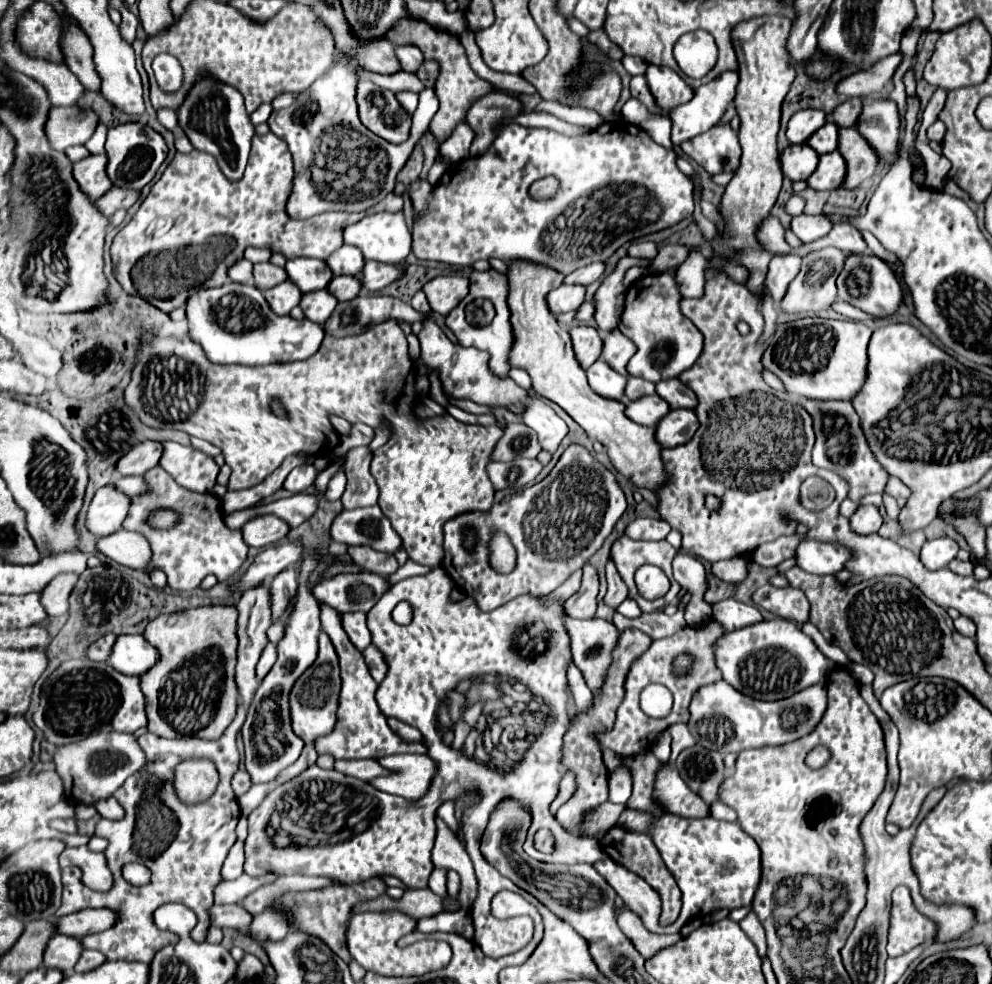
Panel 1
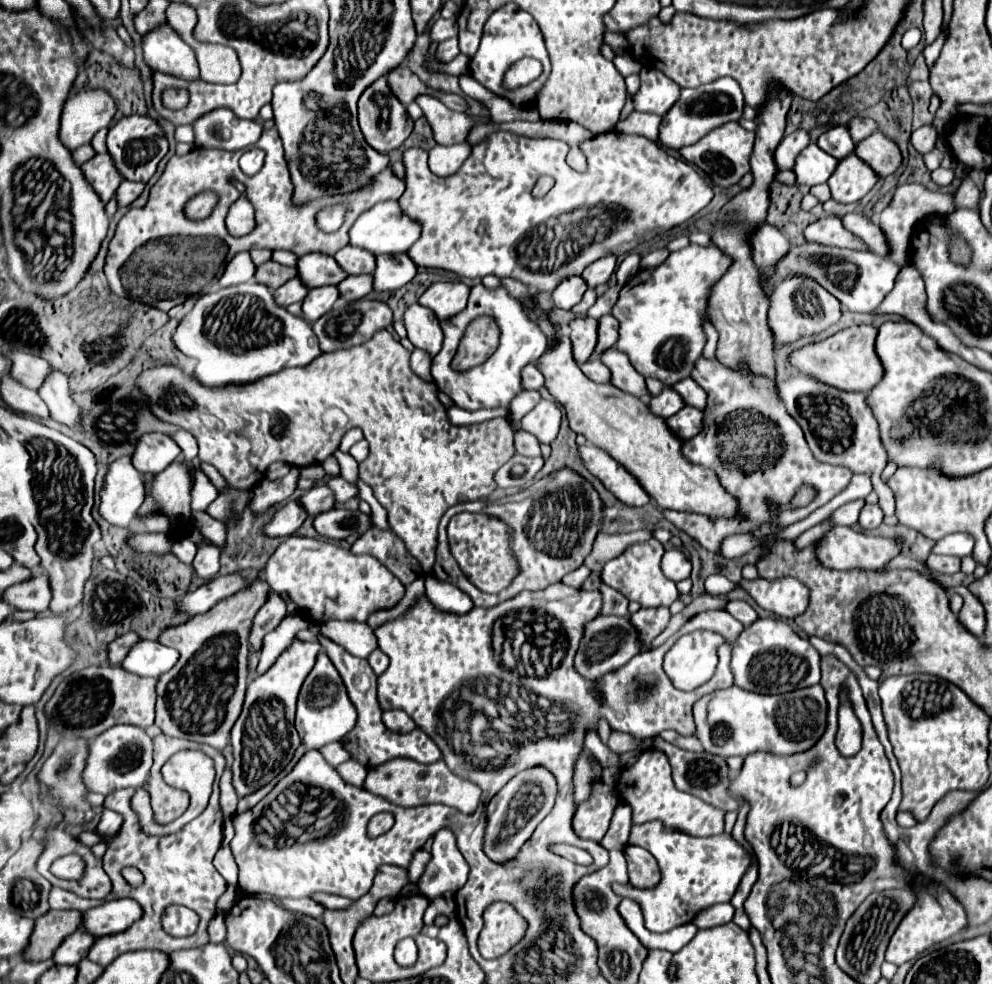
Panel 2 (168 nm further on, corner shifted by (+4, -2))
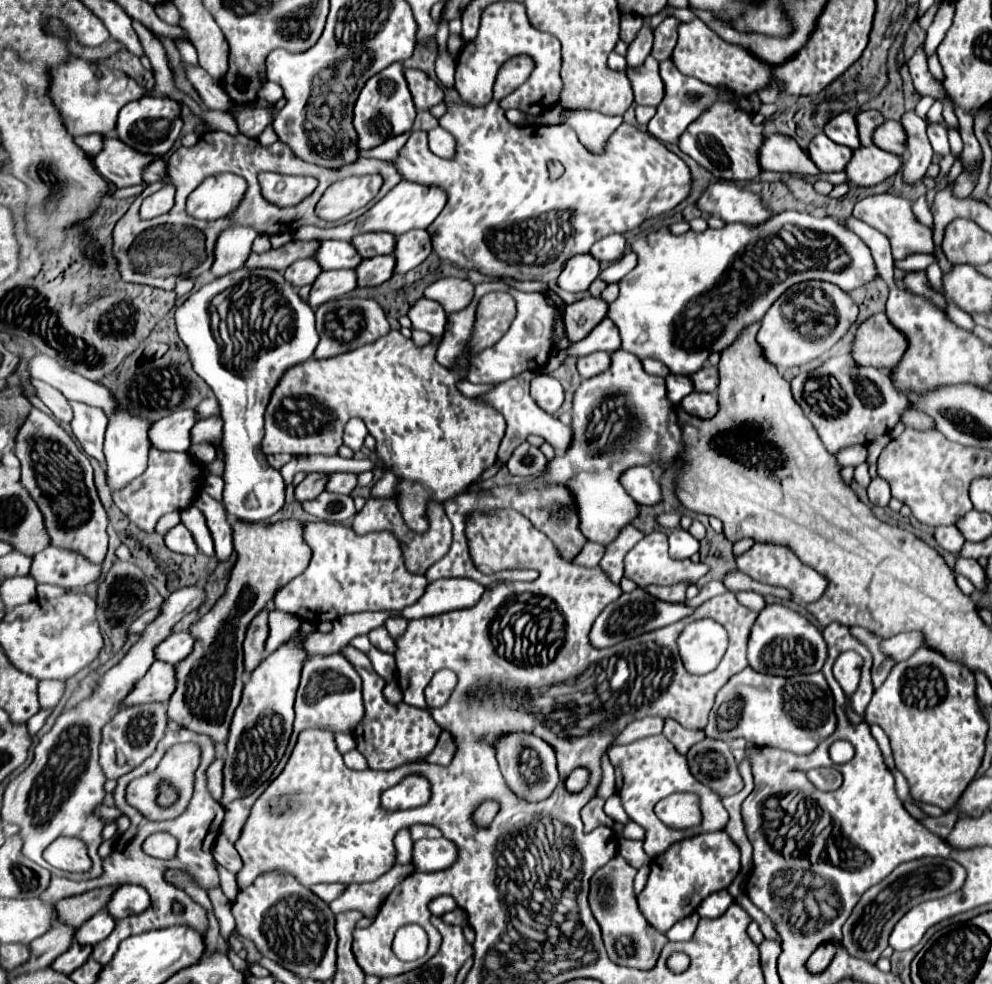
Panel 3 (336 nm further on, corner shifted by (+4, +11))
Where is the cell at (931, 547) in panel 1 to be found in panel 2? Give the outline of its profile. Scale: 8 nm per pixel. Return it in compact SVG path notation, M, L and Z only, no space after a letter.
M958 532L958 534L950 534L942 540L938 540L932 552L934 554L952 554L952 556L964 558L964 556L972 556L972 550L974 550L974 538L970 534Z

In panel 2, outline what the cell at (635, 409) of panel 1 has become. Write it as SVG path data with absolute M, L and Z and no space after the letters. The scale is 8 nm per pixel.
M664 388L658 396L654 396L650 400L650 410L656 412L656 416L662 416L662 418L668 418L672 414L676 414L678 410L682 410L686 404L682 400L682 396L674 390L674 388Z

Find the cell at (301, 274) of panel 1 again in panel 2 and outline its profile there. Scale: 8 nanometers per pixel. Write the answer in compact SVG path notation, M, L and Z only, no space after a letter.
M308 252L298 260L298 276L308 288L326 286L326 284L340 284L348 274L340 268L334 256L322 252Z

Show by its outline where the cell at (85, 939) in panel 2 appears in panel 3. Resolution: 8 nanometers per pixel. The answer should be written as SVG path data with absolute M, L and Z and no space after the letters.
M98 911L92 919L88 919L82 927L78 927L76 943L96 945L112 933L112 917L106 911Z

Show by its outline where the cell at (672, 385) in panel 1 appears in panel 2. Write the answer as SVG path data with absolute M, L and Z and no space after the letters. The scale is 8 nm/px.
M686 378L686 380L678 382L678 384L674 384L674 390L682 394L686 404L704 410L704 406L706 406L706 392L692 378Z

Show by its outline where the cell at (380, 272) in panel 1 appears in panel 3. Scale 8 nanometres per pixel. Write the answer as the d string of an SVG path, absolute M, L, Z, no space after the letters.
M414 229L396 237L396 245L392 251L396 259L394 273L406 273L418 267L430 255L430 251L430 237L424 229Z

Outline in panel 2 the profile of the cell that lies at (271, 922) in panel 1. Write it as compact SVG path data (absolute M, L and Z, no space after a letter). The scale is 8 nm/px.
M300 898L300 900L280 900L280 904L286 904L286 908L290 908L292 912L302 912L306 916L314 916L314 918L322 918L324 914L324 906L314 902L312 898Z

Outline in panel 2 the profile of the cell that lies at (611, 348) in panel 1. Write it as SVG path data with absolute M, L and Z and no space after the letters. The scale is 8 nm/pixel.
M610 348L606 350L600 360L610 368L612 372L612 378L610 378L610 384L614 384L616 388L620 388L622 392L628 392L636 398L646 398L650 400L650 392L646 390L646 382L644 382L644 376L638 374L634 370L634 366L630 364L628 356L616 348Z

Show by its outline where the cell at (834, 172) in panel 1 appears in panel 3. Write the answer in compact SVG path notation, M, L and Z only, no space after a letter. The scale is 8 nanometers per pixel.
M870 145L870 147L858 147L858 151L854 151L844 171L848 175L850 185L874 187L882 183L886 177L894 175L902 167L902 163L904 163L902 157L886 153L876 145Z

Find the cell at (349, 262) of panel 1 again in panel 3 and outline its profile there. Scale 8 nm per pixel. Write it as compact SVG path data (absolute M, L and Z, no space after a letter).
M364 233L356 235L352 239L352 245L364 259L376 255L388 255L394 249L394 237L390 233Z

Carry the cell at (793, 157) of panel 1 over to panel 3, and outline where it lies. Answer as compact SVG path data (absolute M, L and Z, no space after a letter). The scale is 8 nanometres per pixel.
M818 133L810 141L808 153L810 153L810 159L814 161L814 165L826 173L844 171L844 167L848 165L850 157L852 157L852 149L830 141L824 133Z

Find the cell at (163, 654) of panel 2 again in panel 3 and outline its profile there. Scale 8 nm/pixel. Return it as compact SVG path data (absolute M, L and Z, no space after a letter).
M172 633L156 647L154 655L158 661L176 665L192 651L192 645L194 645L194 637L190 633Z

